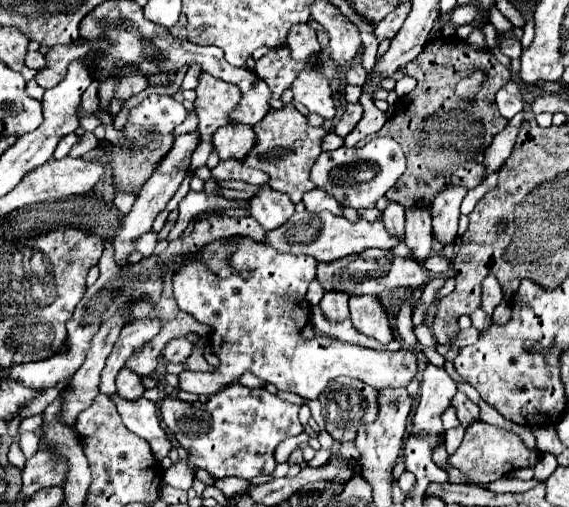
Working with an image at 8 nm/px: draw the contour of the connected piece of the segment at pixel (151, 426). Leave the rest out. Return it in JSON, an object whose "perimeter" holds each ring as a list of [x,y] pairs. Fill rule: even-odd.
{"perimeter":[[[111,395],[111,399],[115,401],[117,411],[125,421],[125,427],[149,443],[155,459],[161,461],[163,457],[167,457],[171,449],[171,441],[167,433],[161,429],[155,403],[147,401],[145,397],[137,401],[125,401],[119,395]]]}

